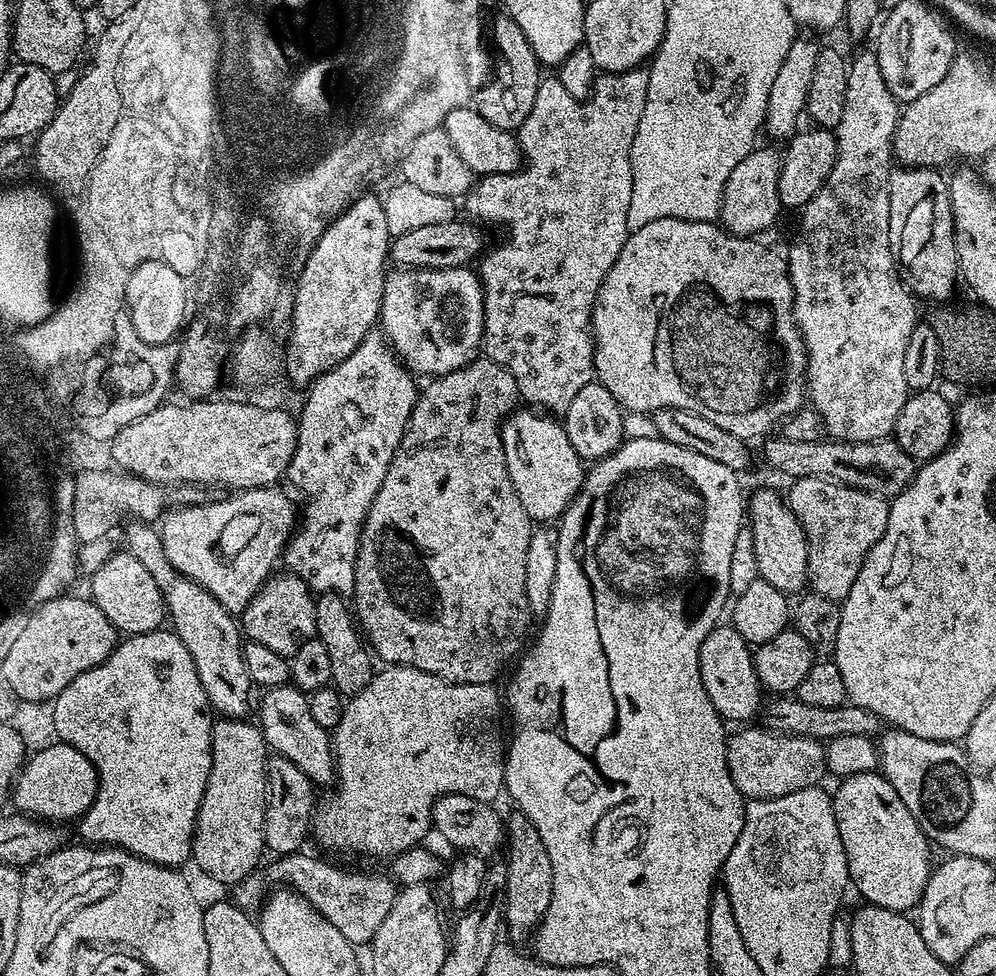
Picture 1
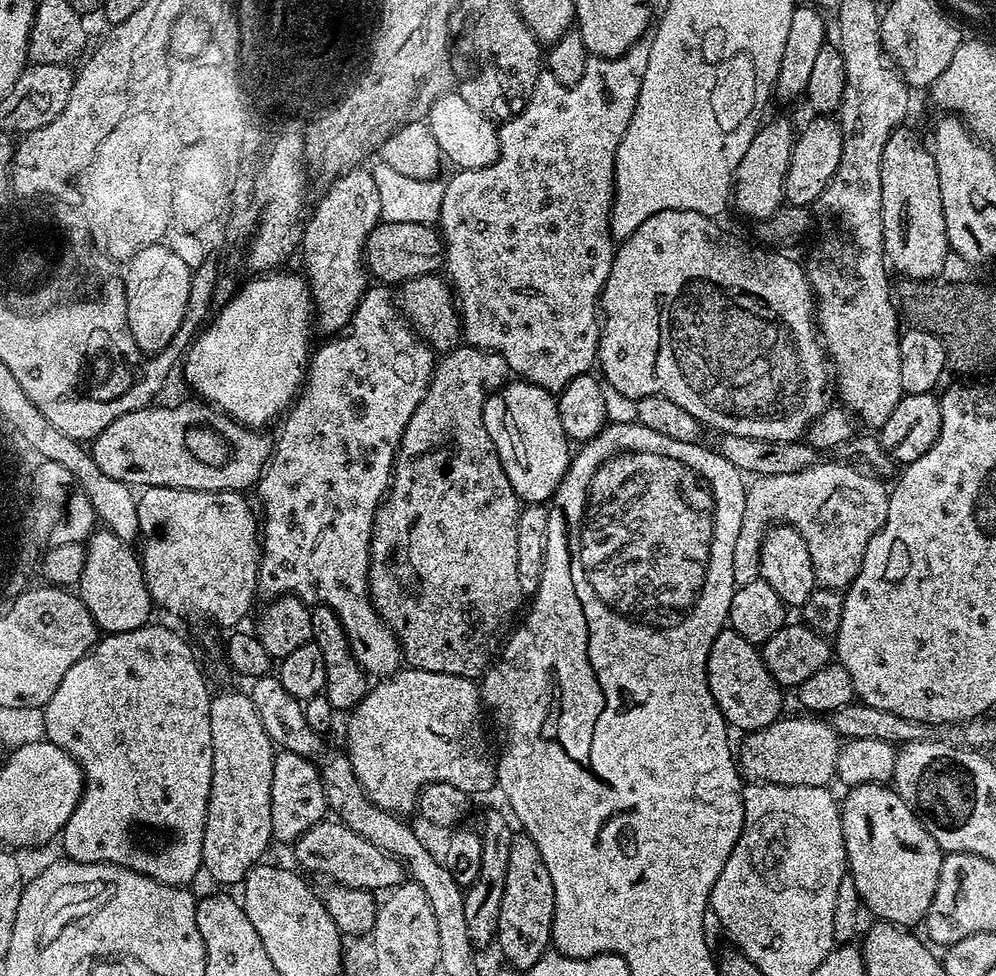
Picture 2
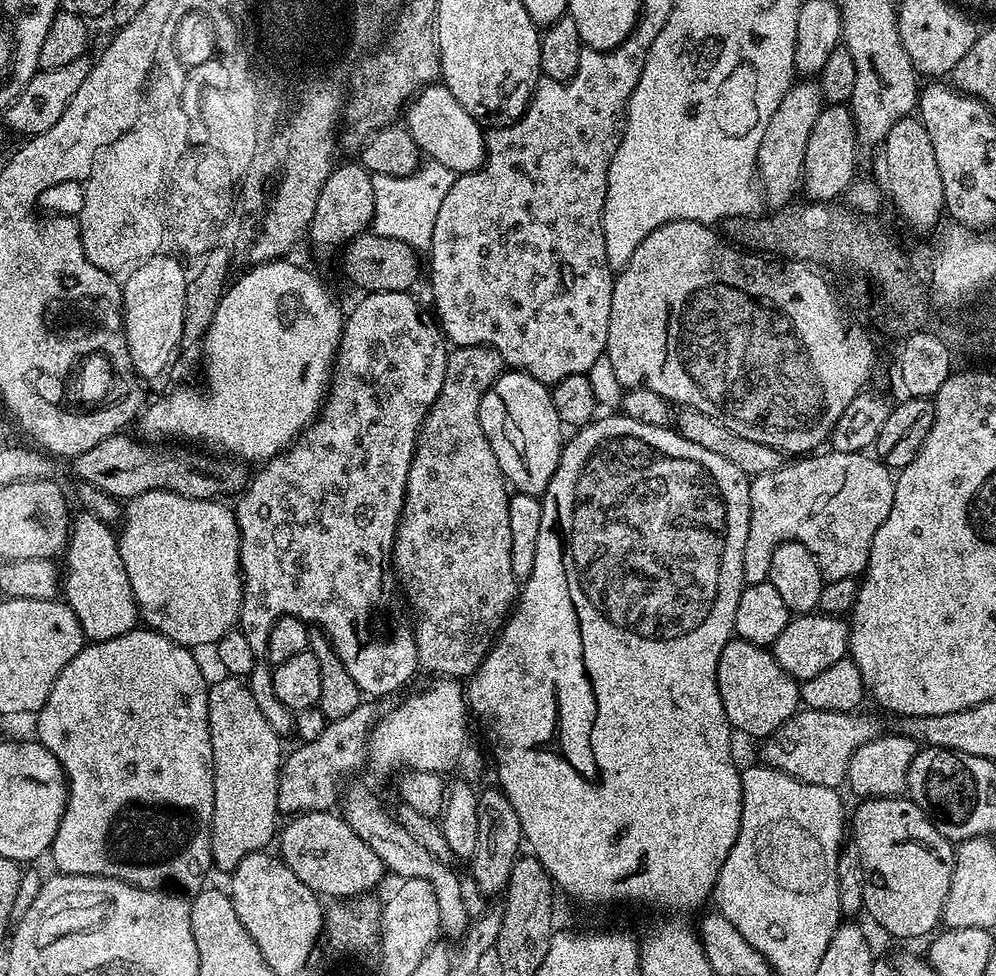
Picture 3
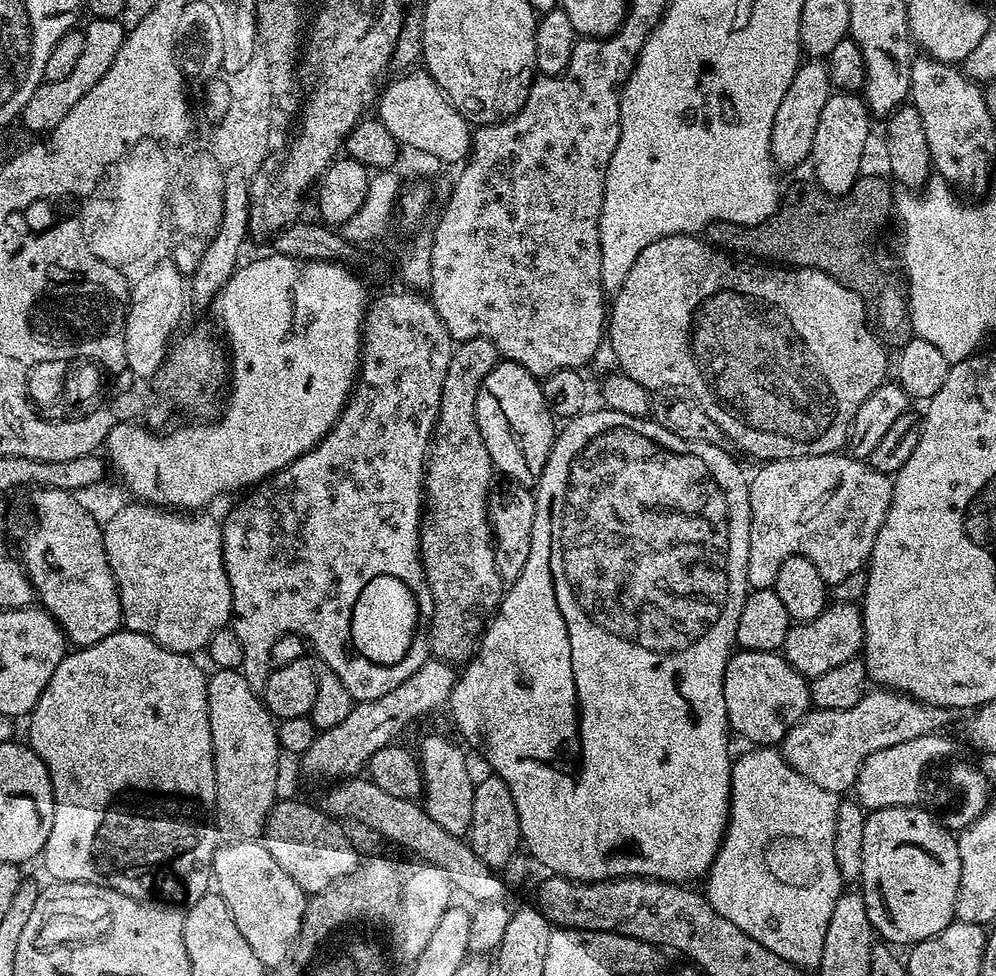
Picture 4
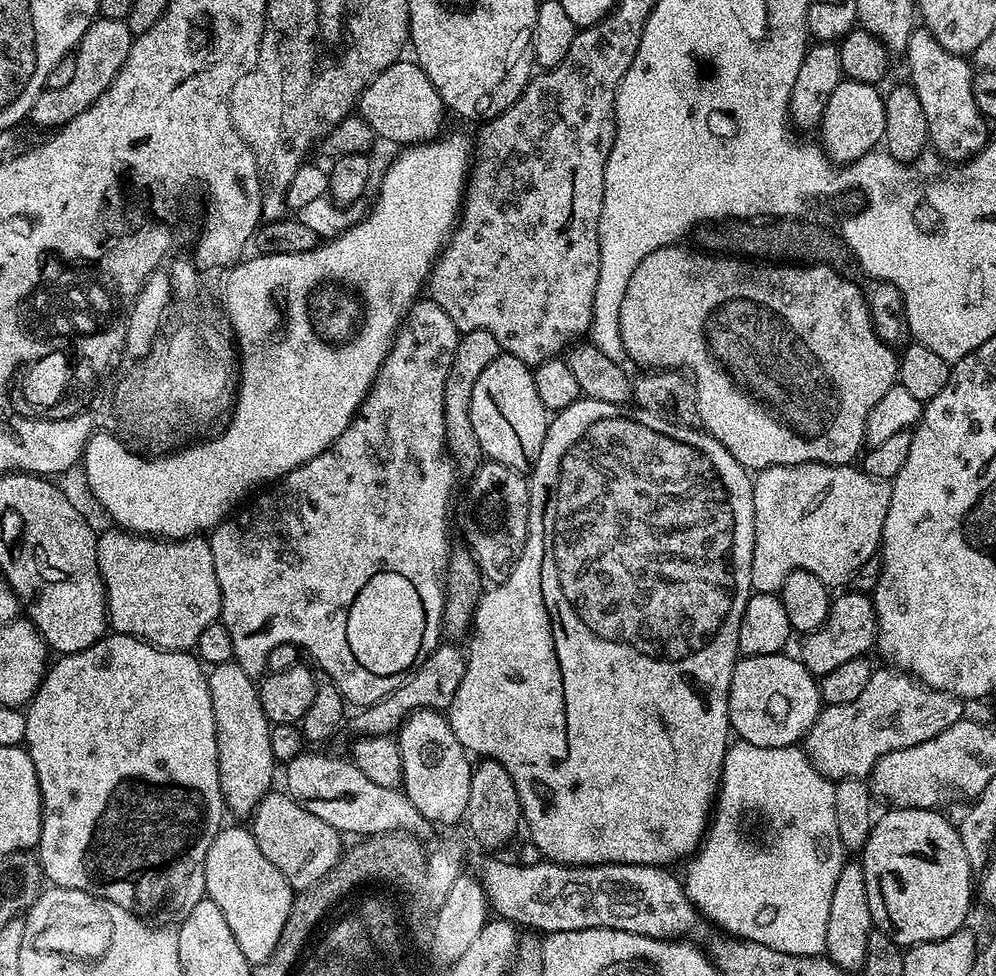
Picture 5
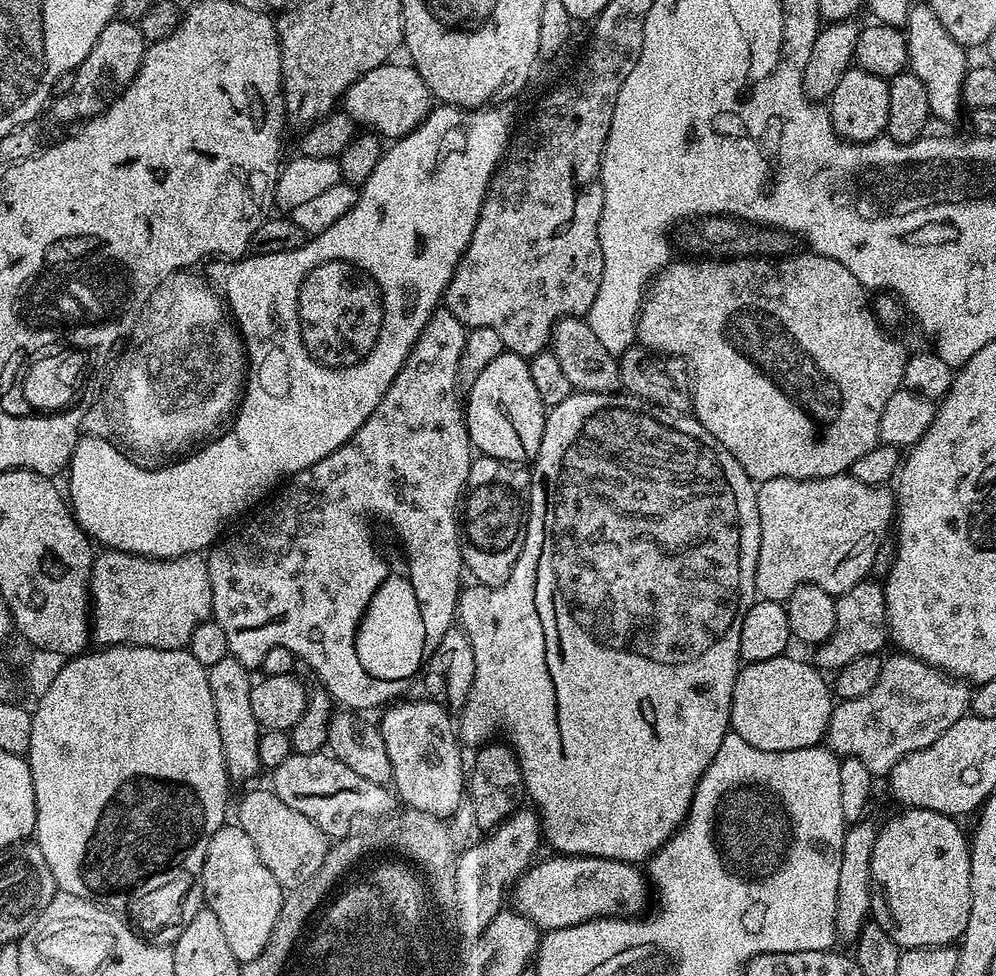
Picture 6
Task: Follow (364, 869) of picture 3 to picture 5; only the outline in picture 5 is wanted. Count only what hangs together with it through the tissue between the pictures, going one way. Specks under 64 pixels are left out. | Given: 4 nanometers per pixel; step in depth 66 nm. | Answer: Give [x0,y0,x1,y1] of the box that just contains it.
[250,790,344,891]

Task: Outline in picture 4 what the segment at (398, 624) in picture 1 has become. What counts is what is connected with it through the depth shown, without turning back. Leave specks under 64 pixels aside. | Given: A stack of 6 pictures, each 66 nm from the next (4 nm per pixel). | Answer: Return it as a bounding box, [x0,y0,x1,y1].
[420,338,506,666]

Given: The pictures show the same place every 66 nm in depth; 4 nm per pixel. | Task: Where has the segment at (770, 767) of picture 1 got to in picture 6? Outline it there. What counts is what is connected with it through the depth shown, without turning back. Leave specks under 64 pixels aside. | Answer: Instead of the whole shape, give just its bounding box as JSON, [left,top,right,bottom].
[826,654,973,778]

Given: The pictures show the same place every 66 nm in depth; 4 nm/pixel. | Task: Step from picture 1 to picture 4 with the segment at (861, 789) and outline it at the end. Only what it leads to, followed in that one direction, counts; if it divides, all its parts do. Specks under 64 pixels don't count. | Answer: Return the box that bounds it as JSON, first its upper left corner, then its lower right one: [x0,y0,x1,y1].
[858,806,962,946]

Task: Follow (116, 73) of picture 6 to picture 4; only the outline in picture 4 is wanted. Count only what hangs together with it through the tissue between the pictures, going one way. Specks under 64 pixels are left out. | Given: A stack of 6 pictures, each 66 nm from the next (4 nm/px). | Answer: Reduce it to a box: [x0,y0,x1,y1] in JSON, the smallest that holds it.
[22,18,126,134]

